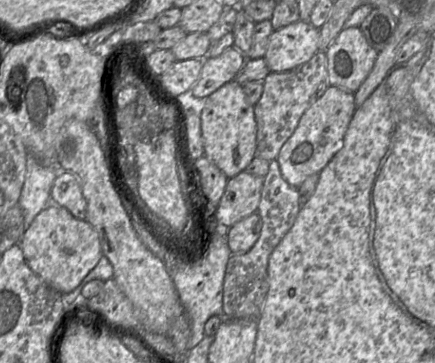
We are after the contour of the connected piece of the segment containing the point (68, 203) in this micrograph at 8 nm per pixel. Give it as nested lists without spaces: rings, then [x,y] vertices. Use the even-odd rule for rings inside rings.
[[[59,171],[53,183],[50,197],[66,208],[75,218],[85,220],[87,203],[78,177],[69,171]]]

